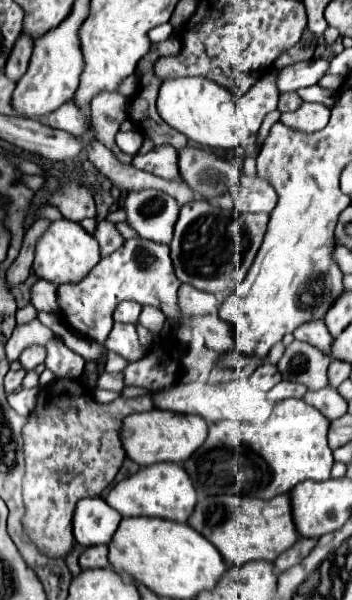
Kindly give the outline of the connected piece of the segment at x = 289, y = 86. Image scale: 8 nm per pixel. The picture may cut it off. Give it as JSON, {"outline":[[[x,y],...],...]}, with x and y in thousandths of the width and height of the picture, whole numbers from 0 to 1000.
{"outline":[[[884,97],[866,103],[844,103],[827,110],[810,110],[787,120],[787,150],[804,153],[838,153],[861,143],[901,140],[906,130],[923,123],[935,103],[912,97]]]}

